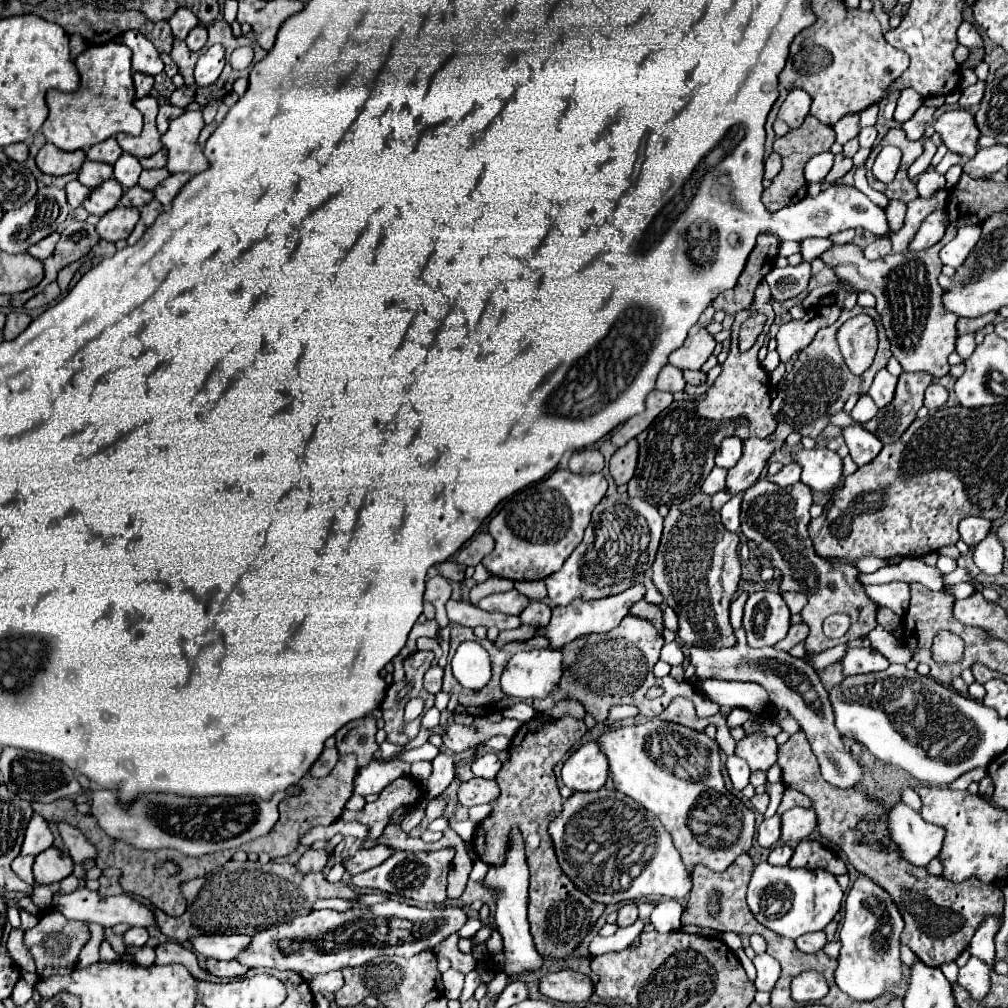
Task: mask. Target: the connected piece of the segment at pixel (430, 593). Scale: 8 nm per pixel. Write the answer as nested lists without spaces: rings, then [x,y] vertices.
[[[434,576],[426,582],[426,592],[424,592],[424,600],[430,602],[436,608],[436,622],[444,628],[448,626],[448,618],[446,618],[446,610],[444,604],[450,600],[452,587],[448,584],[446,578],[442,576]]]

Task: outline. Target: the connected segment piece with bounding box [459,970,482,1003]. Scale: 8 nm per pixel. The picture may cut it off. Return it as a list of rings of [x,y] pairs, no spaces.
[[[474,970],[466,974],[464,980],[464,989],[459,998],[459,1002],[464,1003],[465,1001],[469,1000],[471,997],[473,997],[476,988],[478,988],[480,984],[482,984],[482,980]]]

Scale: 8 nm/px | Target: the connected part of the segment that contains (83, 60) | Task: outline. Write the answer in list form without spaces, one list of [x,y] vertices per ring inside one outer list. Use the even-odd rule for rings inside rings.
[[[106,42],[88,46],[78,58],[76,68],[80,74],[80,86],[76,92],[66,94],[60,90],[48,90],[46,102],[50,114],[44,122],[46,142],[64,152],[88,150],[102,140],[116,136],[118,132],[138,136],[142,132],[142,114],[134,108],[134,82],[130,66],[132,50],[118,42]]]

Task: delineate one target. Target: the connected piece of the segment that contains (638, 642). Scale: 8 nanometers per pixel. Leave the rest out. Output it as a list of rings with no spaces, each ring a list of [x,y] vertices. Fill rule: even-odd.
[[[628,614],[622,624],[606,634],[588,634],[582,638],[576,638],[574,642],[562,646],[562,662],[566,670],[562,672],[560,684],[550,692],[546,698],[532,700],[532,708],[536,712],[550,710],[558,700],[564,698],[576,698],[584,704],[584,708],[596,718],[596,722],[604,722],[608,718],[608,710],[616,704],[632,704],[638,706],[640,714],[646,718],[656,718],[676,696],[690,698],[696,706],[696,714],[700,718],[718,714],[718,704],[714,704],[710,698],[704,700],[704,694],[694,684],[678,684],[674,678],[662,678],[658,680],[652,674],[654,664],[658,662],[660,650],[664,646],[662,634],[658,634],[656,626],[646,620]],[[652,686],[664,686],[664,694],[660,698],[648,700],[646,692]]]

